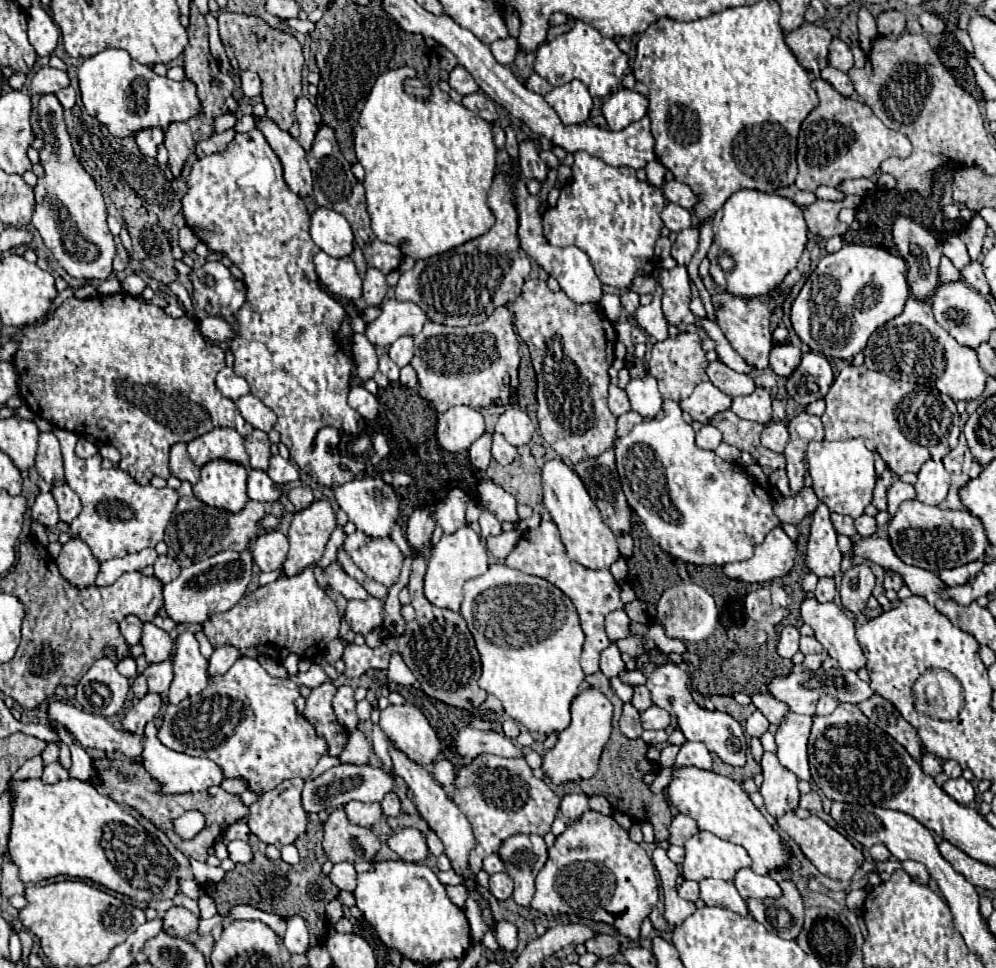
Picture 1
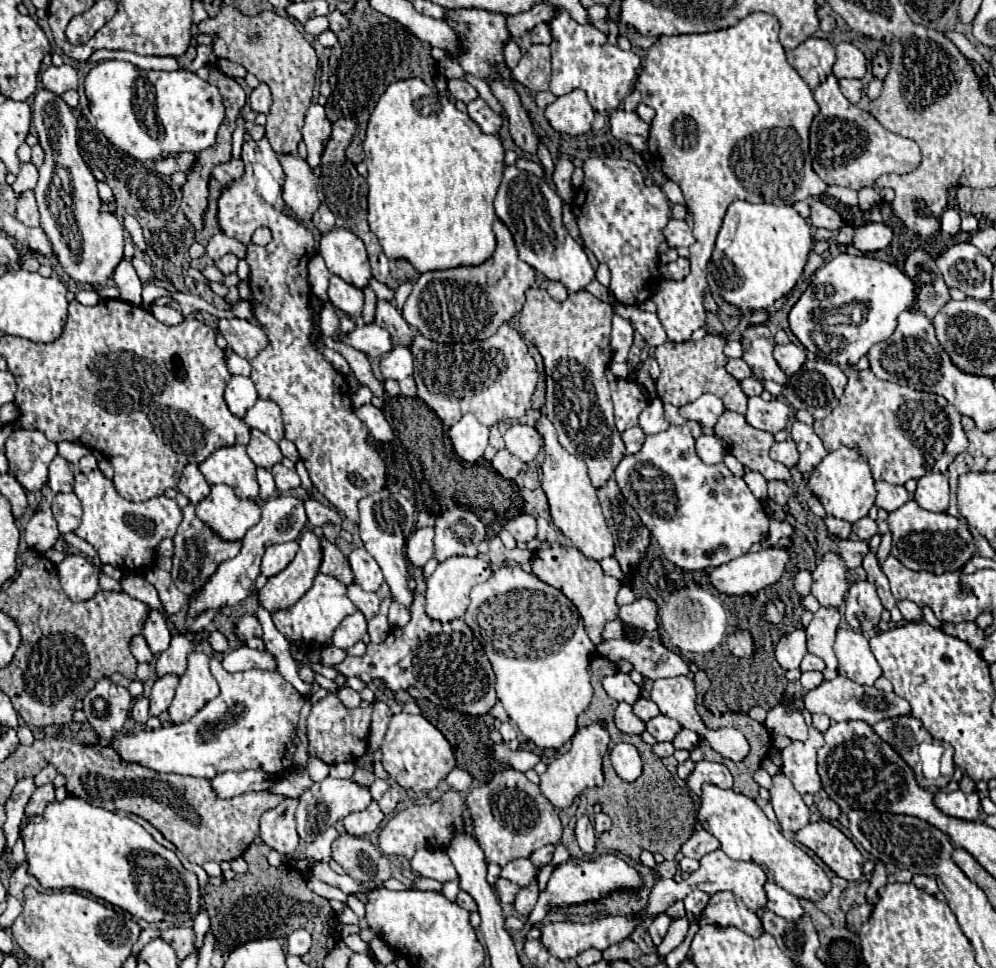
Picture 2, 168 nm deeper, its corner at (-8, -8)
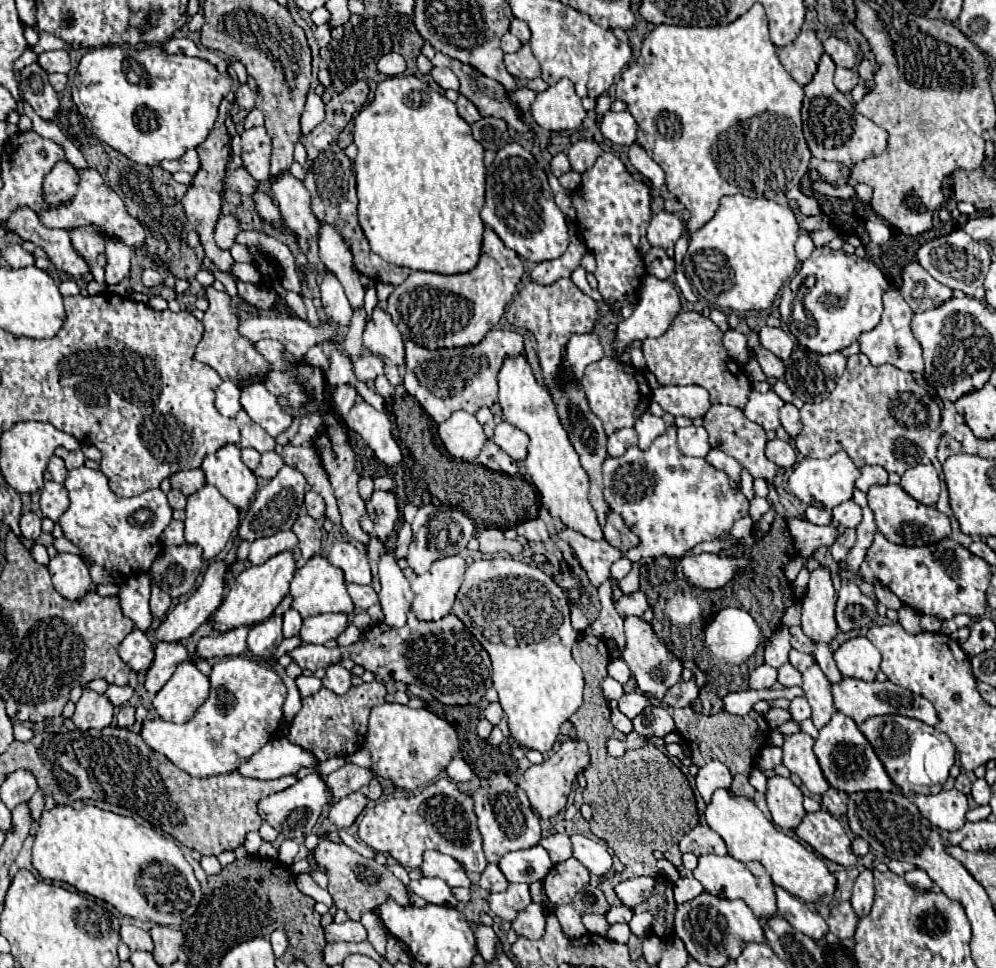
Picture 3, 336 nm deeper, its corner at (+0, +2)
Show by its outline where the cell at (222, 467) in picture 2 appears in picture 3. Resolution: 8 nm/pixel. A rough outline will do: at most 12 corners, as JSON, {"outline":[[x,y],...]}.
{"outline":[[224,445],[202,461],[206,483],[246,511],[256,475],[238,445]]}

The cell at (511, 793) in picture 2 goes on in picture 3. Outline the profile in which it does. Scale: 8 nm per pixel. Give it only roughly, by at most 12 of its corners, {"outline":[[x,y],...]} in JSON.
{"outline":[[506,773],[474,789],[490,863],[540,841],[540,817]]}

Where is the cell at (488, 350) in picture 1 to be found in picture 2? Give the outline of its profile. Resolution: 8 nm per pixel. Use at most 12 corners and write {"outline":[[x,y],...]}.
{"outline":[[522,335],[410,345],[418,397],[456,425],[520,419],[538,383]]}

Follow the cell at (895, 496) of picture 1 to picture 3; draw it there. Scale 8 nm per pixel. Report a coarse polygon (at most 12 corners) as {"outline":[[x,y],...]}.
{"outline":[[862,467],[856,489],[868,493],[874,485],[888,483],[888,471],[882,467]]}

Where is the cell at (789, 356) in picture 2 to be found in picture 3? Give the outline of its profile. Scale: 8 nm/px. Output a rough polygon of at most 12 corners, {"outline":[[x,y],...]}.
{"outline":[[762,327],[760,343],[780,359],[794,351],[794,337],[782,327]]}

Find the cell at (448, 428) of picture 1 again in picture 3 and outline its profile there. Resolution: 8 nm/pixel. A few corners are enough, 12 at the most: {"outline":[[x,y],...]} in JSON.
{"outline":[[466,411],[438,425],[446,451],[474,461],[486,441],[482,425]]}

